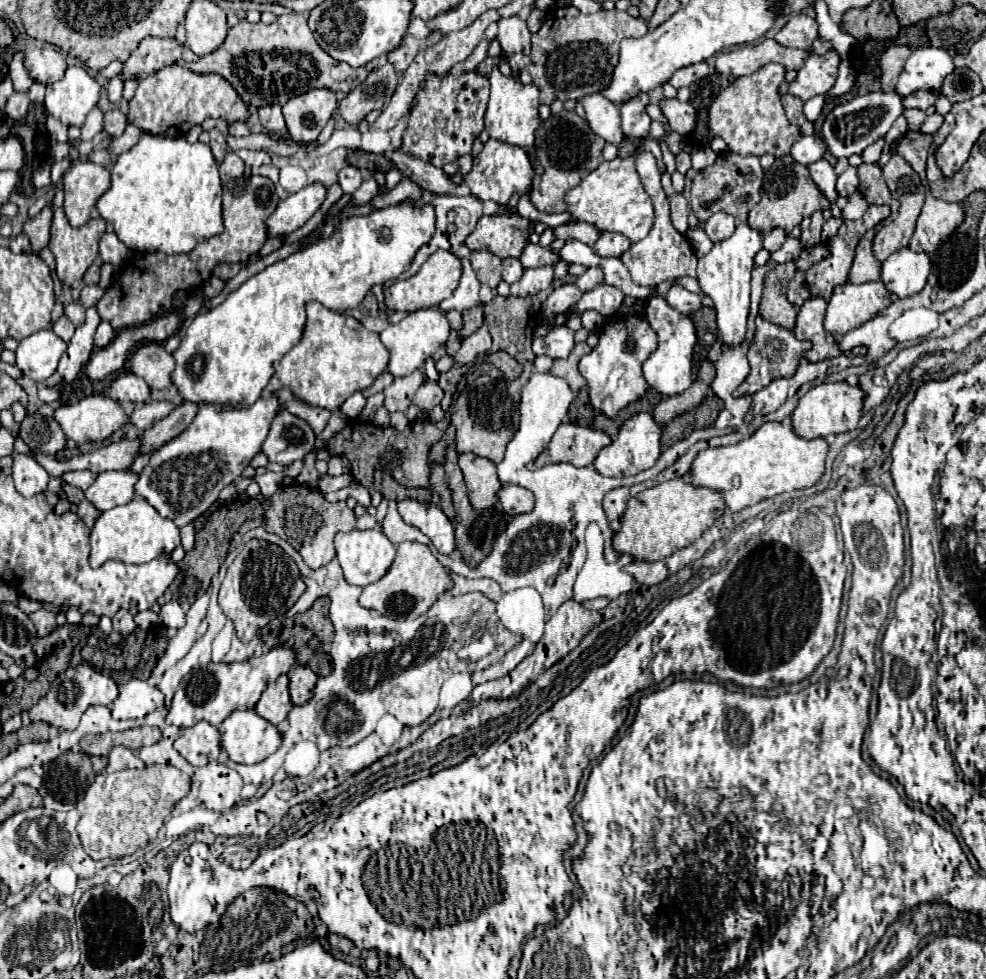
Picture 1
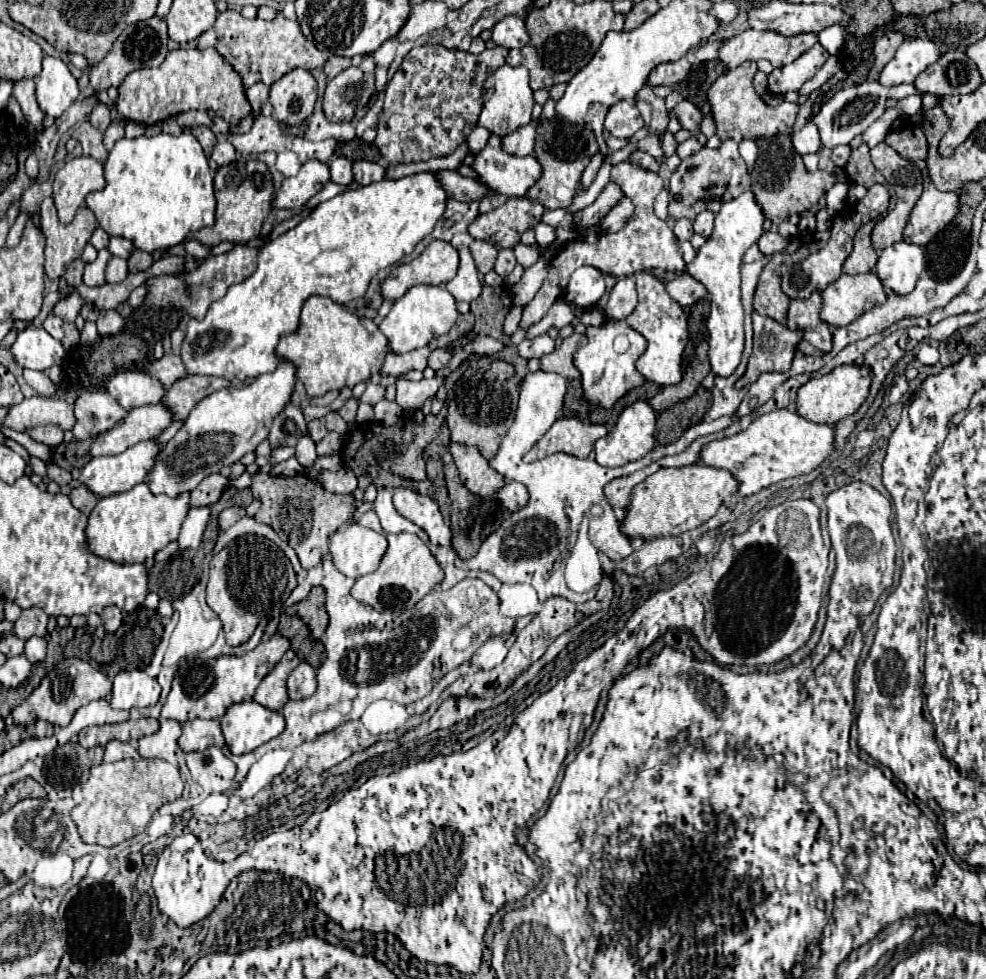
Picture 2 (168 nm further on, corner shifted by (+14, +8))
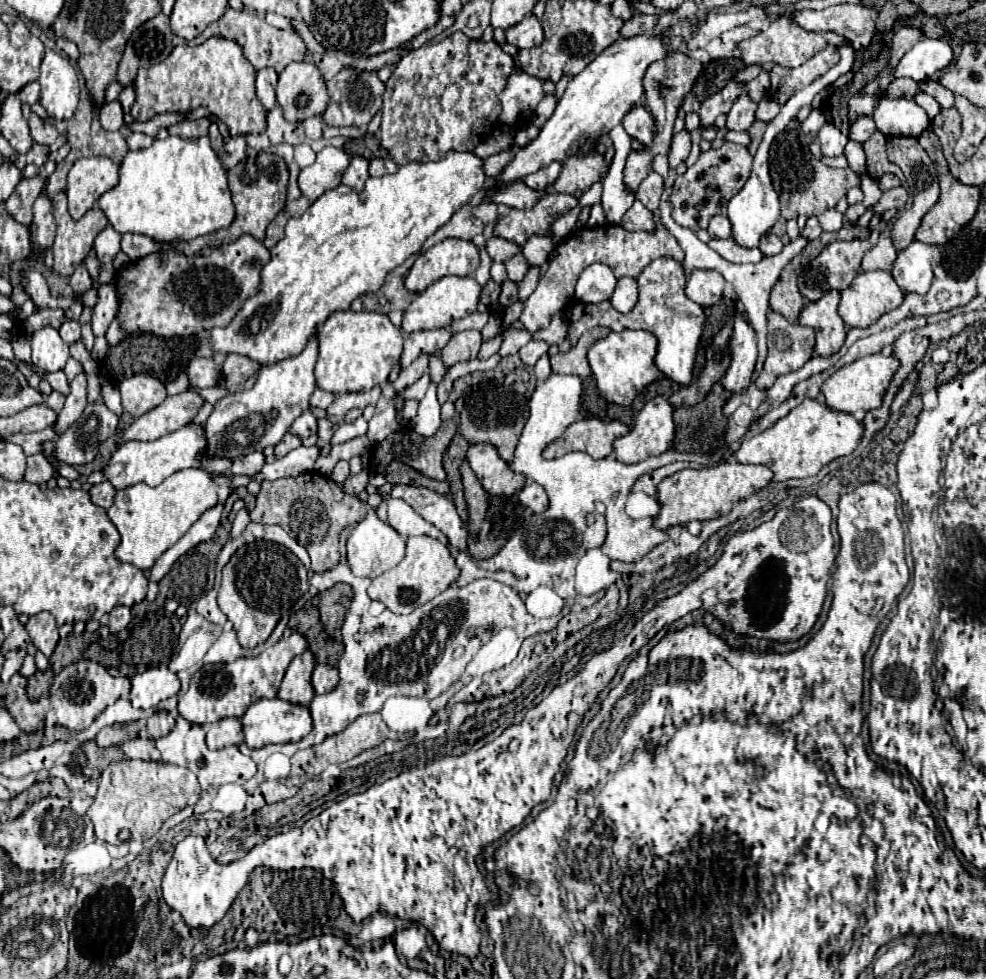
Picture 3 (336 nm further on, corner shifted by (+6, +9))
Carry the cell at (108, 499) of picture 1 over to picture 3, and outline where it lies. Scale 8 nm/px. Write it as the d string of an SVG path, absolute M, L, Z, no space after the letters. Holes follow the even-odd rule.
M184 426L154 442L130 442L130 444L120 446L112 454L110 462L104 466L104 476L116 490L122 490L122 488L128 488L140 482L148 486L158 486L162 480L166 480L166 476L178 470L184 470L184 468L194 468L194 466L206 468L210 472L220 472L220 474L230 472L232 468L230 460L210 460L202 456L204 448L206 448L206 440L202 436L202 426Z

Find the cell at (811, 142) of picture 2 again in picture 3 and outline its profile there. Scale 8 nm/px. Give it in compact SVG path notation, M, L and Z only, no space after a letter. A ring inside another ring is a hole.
M824 124L818 132L818 142L824 156L840 156L848 142L848 136L842 134L834 124Z

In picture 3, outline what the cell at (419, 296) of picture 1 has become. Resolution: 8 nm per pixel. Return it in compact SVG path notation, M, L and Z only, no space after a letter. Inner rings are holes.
M448 238L416 258L404 286L410 292L422 292L444 276L468 276L478 268L478 264L478 248L472 242Z

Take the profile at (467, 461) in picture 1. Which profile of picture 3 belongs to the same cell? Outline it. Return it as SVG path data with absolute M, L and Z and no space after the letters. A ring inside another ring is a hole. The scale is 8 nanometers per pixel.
M492 444L470 446L466 460L478 476L482 488L492 496L512 496L524 486L526 478L512 472Z

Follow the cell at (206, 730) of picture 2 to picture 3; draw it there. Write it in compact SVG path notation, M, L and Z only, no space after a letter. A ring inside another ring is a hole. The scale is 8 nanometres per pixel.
M224 718L206 726L206 746L224 748L232 744L242 744L242 724L238 718Z

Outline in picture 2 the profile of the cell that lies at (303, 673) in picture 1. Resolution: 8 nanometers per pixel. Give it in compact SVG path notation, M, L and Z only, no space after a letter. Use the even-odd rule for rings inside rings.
M300 663L288 677L288 695L290 699L304 699L316 691L316 669L308 663Z

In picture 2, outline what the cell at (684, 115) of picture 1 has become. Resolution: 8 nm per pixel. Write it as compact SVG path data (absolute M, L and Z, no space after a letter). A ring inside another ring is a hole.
M682 99L682 101L676 105L674 115L680 119L682 129L688 129L688 131L698 131L698 129L700 129L700 123L702 123L702 119L704 119L702 111L700 111L694 103L690 103L690 101L686 101L686 99Z

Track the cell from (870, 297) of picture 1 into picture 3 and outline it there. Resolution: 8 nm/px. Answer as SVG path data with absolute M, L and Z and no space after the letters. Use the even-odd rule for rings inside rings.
M886 270L860 272L840 296L838 314L850 328L866 328L874 324L878 316L894 310L904 300L904 292Z

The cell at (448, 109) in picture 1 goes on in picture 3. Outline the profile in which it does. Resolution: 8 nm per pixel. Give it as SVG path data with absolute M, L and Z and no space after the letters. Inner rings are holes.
M454 32L438 44L424 44L418 50L410 50L396 64L390 80L386 82L380 142L398 166L410 162L444 160L448 152L472 152L478 144L486 142L498 126L500 102L498 94L506 86L506 76L514 70L514 60L494 40L470 40L462 32Z

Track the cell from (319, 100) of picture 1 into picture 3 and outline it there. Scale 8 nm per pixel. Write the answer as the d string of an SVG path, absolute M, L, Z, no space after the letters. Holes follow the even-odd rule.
M310 62L288 64L278 74L276 100L288 122L300 122L308 116L322 114L328 106L322 72Z

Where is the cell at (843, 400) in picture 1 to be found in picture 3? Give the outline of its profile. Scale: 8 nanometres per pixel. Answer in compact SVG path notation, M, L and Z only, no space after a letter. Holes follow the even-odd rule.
M872 354L872 356L864 356L854 360L852 364L842 366L838 372L834 372L834 376L830 376L824 384L822 384L822 396L826 398L826 406L836 410L836 412L844 412L844 414L854 414L858 410L872 410L872 408L880 408L882 404L882 396L886 392L886 384L890 384L890 376L898 370L898 360L894 356L882 356L882 354Z

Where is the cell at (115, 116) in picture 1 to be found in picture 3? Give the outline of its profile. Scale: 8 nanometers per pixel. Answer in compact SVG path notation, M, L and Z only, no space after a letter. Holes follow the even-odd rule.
M118 100L104 104L100 108L100 124L104 130L118 130L124 124L122 116L124 116L124 112L122 112L122 106Z

